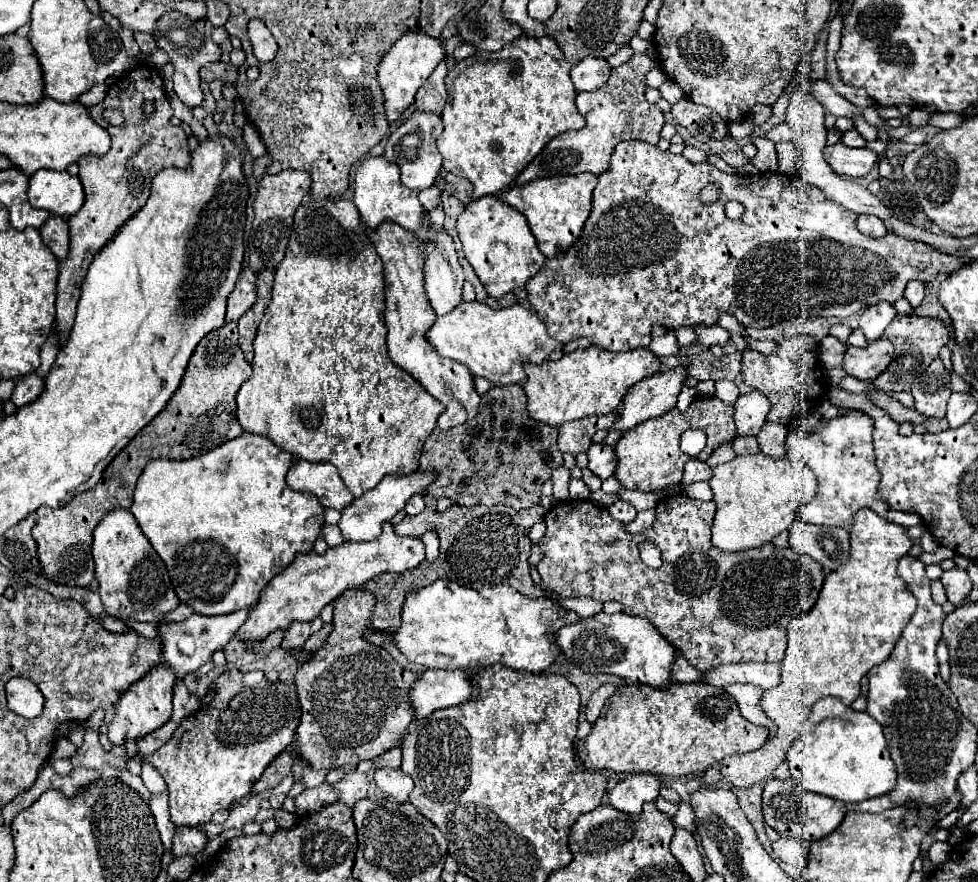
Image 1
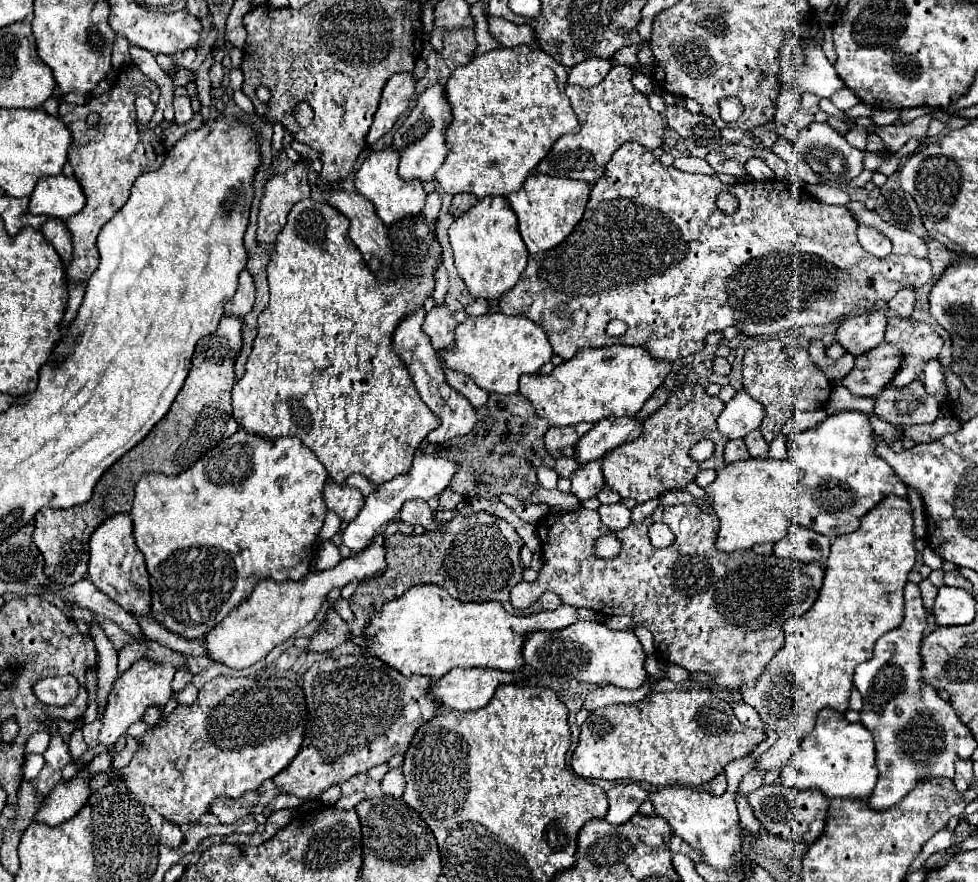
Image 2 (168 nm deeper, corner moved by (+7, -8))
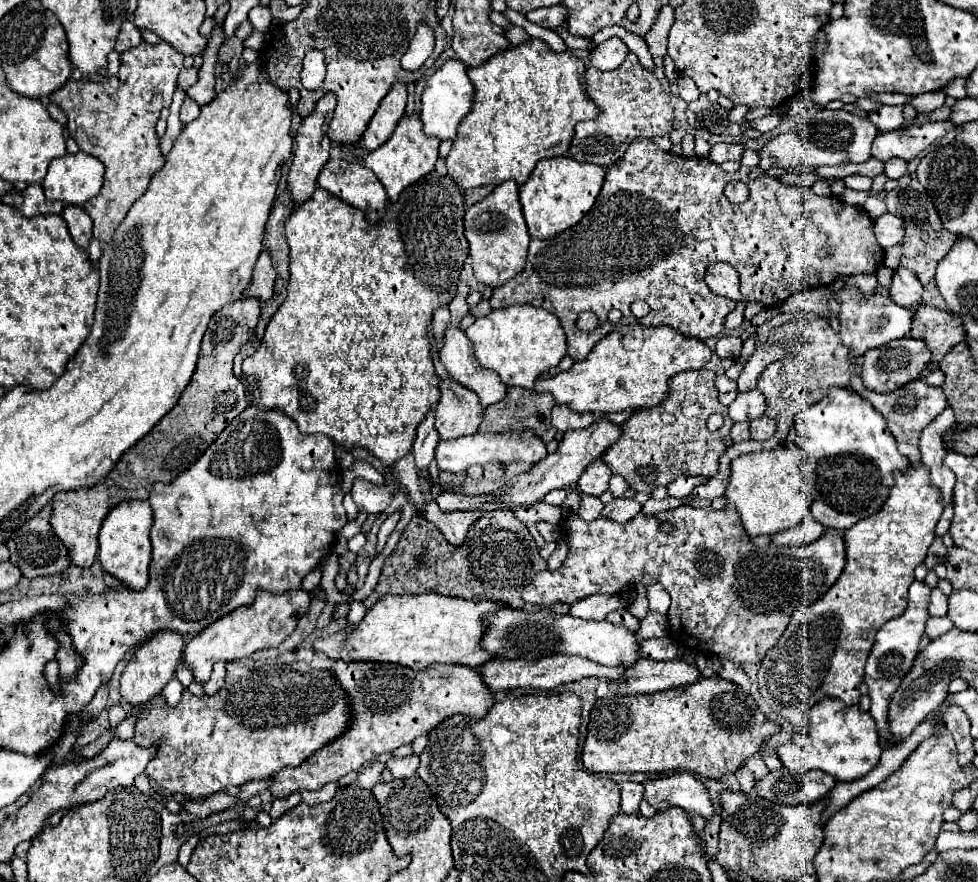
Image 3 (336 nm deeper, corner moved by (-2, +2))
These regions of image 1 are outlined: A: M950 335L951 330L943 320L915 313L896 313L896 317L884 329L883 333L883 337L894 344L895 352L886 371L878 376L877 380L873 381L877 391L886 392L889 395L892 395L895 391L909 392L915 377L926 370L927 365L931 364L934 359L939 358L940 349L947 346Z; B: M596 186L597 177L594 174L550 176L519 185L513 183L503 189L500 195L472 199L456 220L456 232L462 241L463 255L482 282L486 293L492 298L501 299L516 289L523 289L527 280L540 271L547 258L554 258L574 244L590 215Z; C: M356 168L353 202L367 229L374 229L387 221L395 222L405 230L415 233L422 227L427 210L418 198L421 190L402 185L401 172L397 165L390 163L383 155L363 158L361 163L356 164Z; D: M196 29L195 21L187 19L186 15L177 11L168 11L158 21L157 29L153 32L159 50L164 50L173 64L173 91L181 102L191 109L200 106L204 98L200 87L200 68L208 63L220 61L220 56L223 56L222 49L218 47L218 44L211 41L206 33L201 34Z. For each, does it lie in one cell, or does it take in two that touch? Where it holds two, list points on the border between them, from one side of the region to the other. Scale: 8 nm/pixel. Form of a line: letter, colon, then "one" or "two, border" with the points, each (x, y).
A: one
B: two, border (500, 195), (507, 204), (519, 211), (524, 217), (535, 239), (537, 248), (546, 258)
C: one
D: one

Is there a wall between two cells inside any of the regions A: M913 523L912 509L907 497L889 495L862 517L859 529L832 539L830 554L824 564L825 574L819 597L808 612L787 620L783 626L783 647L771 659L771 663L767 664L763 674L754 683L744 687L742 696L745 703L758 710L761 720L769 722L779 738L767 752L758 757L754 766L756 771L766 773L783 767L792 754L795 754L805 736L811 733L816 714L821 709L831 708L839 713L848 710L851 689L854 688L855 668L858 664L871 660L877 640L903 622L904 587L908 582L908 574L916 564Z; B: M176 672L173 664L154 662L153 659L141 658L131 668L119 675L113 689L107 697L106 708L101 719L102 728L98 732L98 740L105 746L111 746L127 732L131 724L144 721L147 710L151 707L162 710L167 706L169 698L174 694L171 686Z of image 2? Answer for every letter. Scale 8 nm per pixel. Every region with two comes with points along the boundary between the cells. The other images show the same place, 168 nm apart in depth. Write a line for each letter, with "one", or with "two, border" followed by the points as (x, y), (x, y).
A: one
B: one

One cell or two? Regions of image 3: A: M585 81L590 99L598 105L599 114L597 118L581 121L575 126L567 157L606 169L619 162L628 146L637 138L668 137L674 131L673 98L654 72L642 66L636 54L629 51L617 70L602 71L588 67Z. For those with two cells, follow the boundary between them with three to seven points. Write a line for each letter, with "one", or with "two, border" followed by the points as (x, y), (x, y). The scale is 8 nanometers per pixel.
A: one

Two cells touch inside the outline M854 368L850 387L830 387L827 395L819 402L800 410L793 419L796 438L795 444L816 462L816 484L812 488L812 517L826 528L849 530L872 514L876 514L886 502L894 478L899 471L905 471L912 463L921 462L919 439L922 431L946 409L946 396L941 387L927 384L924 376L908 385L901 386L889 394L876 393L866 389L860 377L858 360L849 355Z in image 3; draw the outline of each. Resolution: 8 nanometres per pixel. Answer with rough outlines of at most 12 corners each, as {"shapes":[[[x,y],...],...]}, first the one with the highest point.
{"shapes":[[[858,360],[850,389],[886,418],[898,451],[921,462],[922,431],[946,409],[924,376],[889,394],[866,389]],[[849,387],[794,417],[812,517],[844,532],[911,464]]]}

